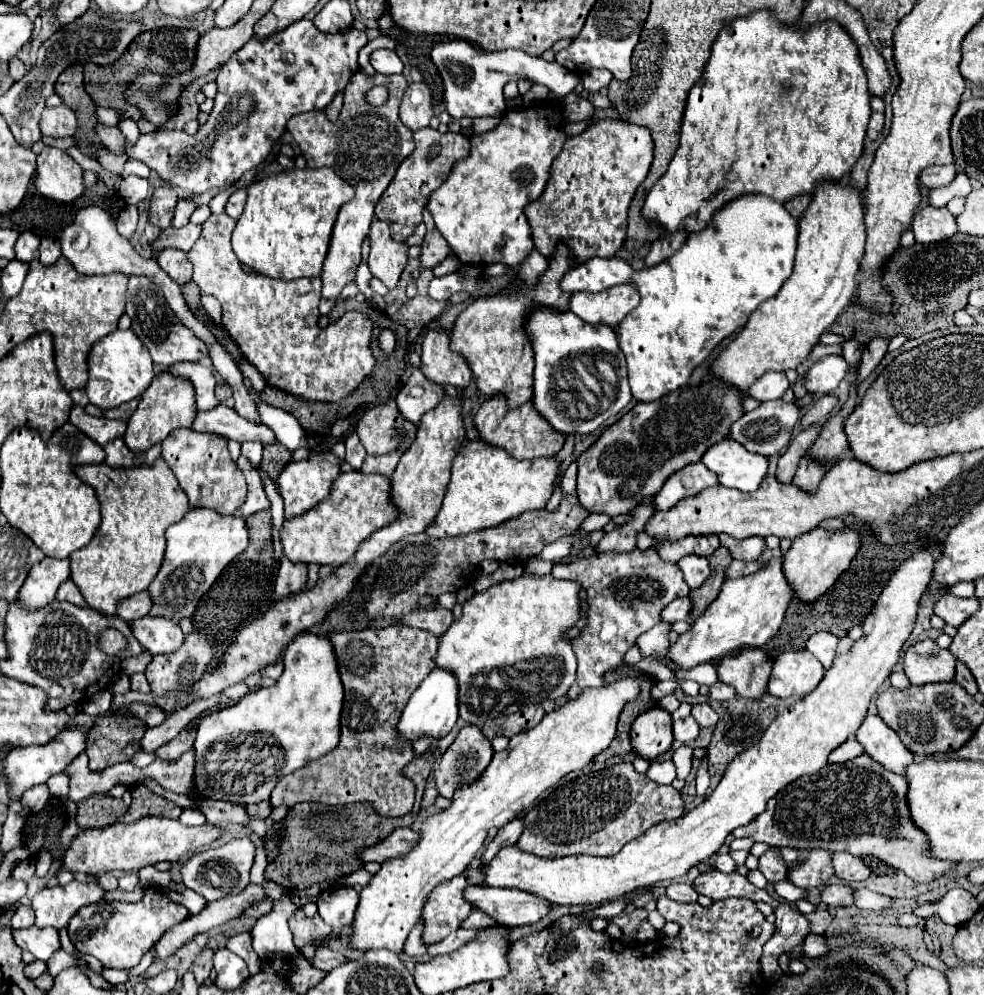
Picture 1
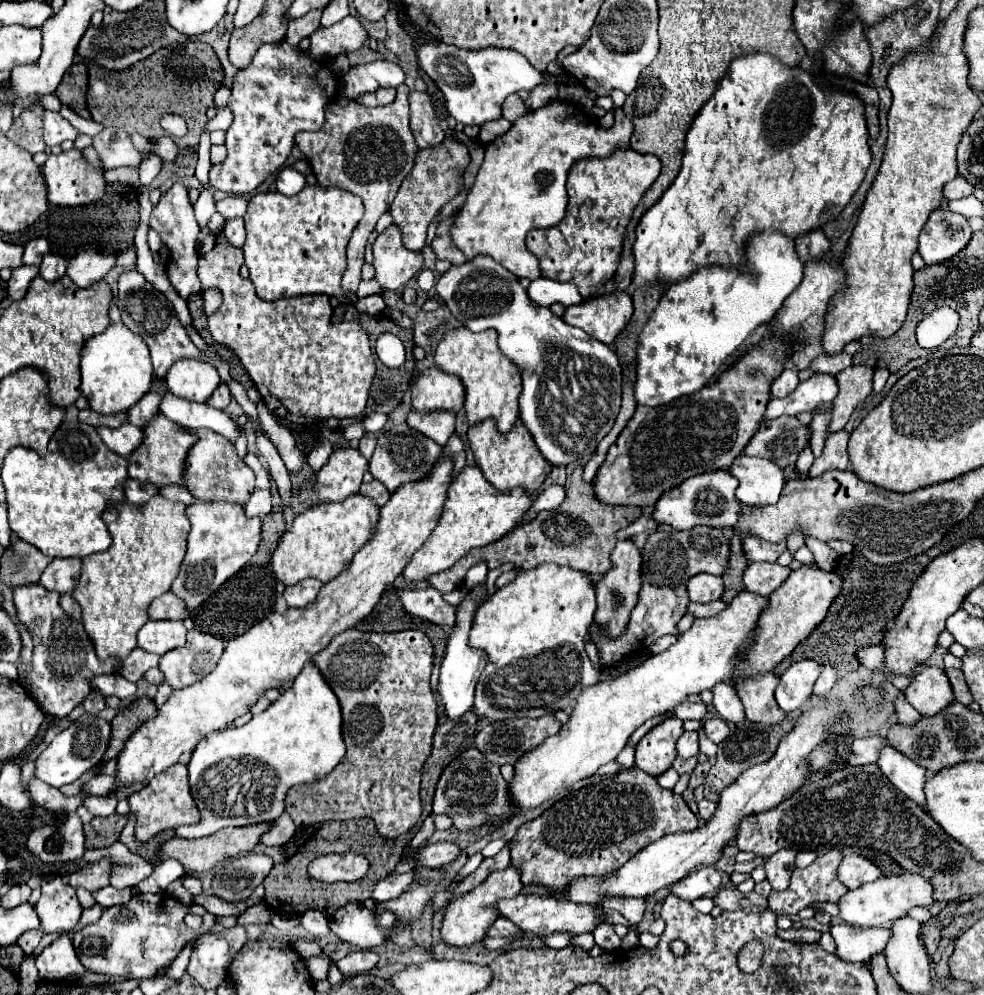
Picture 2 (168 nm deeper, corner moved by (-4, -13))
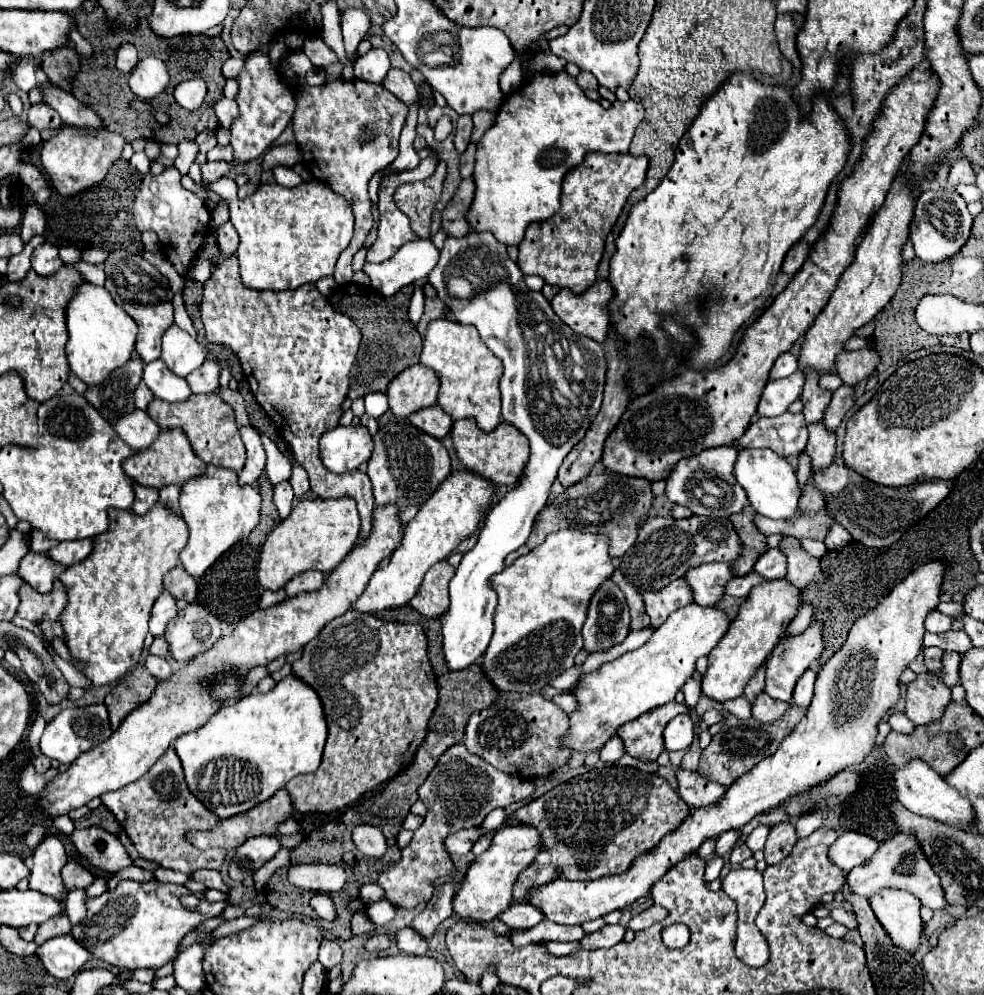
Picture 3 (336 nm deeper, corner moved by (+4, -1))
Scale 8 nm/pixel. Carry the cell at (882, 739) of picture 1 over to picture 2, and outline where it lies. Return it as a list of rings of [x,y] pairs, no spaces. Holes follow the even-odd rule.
[[[884,744],[878,752],[880,752],[880,756],[878,756],[876,764],[882,770],[882,774],[900,792],[904,792],[910,800],[924,806],[926,800],[924,800],[922,788],[924,788],[924,782],[926,782],[926,768],[914,764],[902,752],[894,750],[890,744]]]

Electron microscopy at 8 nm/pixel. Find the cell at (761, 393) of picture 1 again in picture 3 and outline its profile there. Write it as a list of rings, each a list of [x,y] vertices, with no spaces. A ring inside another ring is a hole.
[[[784,352],[784,354],[774,362],[774,366],[772,366],[772,370],[770,370],[770,378],[776,380],[776,378],[790,376],[790,374],[796,372],[796,368],[798,368],[796,356],[790,354],[790,352]]]

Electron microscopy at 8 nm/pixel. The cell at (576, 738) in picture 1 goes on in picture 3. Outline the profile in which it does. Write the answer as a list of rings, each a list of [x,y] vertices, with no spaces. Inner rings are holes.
[[[690,604],[672,612],[644,646],[622,654],[614,662],[602,664],[596,672],[584,674],[580,688],[574,692],[580,706],[570,714],[570,730],[564,746],[574,752],[600,750],[624,722],[672,702],[696,670],[696,660],[710,654],[726,630],[728,620],[722,610]]]

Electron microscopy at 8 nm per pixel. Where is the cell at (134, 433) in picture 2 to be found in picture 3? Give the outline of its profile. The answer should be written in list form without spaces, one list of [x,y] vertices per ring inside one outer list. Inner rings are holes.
[[[134,410],[132,414],[120,418],[112,426],[114,426],[116,434],[136,450],[150,448],[160,434],[158,424],[144,410]]]

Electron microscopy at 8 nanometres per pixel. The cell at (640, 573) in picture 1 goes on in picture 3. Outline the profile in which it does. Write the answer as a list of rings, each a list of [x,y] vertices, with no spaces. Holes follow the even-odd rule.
[[[684,578],[674,580],[672,584],[668,584],[668,588],[660,592],[642,592],[642,596],[644,596],[646,612],[652,620],[652,628],[658,628],[662,622],[666,622],[666,618],[674,610],[694,602],[692,588],[688,588],[688,582]]]

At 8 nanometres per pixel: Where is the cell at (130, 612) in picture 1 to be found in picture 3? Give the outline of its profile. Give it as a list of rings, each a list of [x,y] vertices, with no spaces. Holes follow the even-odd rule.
[[[178,564],[166,574],[164,590],[172,592],[178,600],[182,598],[186,602],[194,602],[198,596],[198,582],[194,576],[188,576],[188,572],[184,572],[182,564]]]

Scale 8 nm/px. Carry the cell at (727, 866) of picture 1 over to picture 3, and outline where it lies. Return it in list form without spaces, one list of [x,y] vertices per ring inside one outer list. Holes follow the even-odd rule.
[[[760,824],[758,828],[754,828],[754,832],[746,838],[746,846],[748,848],[752,848],[754,852],[756,850],[762,850],[764,848],[764,842],[766,842],[766,836],[768,836],[768,832],[770,832],[770,828],[768,826],[764,826],[764,824]]]

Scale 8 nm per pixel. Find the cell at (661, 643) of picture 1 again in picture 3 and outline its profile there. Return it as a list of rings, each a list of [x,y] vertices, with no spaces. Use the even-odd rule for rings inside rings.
[[[716,562],[716,564],[702,564],[698,568],[688,570],[686,580],[694,590],[694,600],[700,606],[718,606],[724,598],[724,588],[728,580],[736,574],[732,572],[730,564]]]

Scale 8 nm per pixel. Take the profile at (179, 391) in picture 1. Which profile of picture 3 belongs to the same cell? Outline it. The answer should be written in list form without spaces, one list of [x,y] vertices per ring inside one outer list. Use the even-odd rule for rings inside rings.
[[[162,430],[158,440],[148,450],[140,450],[134,456],[130,456],[128,460],[124,460],[124,472],[134,482],[160,490],[162,486],[170,486],[170,484],[182,486],[192,476],[206,474],[206,464],[192,452],[192,446],[182,430],[168,430],[168,432]]]

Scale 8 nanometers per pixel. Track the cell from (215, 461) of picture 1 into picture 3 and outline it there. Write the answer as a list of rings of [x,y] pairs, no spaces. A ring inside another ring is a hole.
[[[216,392],[204,394],[204,396],[192,394],[188,400],[182,400],[180,404],[168,404],[166,400],[154,398],[152,404],[148,404],[146,412],[150,414],[152,420],[156,420],[156,424],[162,430],[174,430],[174,428],[184,430],[192,450],[204,462],[210,462],[222,468],[232,468],[236,472],[242,470],[246,462],[246,448],[240,440],[234,408],[228,402],[224,402]]]

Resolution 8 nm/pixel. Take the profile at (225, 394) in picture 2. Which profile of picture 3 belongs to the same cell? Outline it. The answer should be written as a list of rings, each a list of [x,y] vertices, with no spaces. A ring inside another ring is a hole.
[[[208,362],[202,364],[196,372],[190,372],[186,382],[192,388],[192,392],[196,394],[208,394],[208,392],[216,392],[218,390],[218,376],[220,376],[220,366],[216,362]]]

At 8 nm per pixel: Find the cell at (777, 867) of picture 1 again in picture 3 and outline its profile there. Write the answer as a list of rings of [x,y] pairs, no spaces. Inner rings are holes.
[[[780,822],[780,824],[772,826],[768,840],[766,840],[766,846],[764,846],[766,862],[768,864],[782,862],[790,854],[790,850],[794,848],[796,840],[798,840],[798,836],[796,836],[792,822]]]

